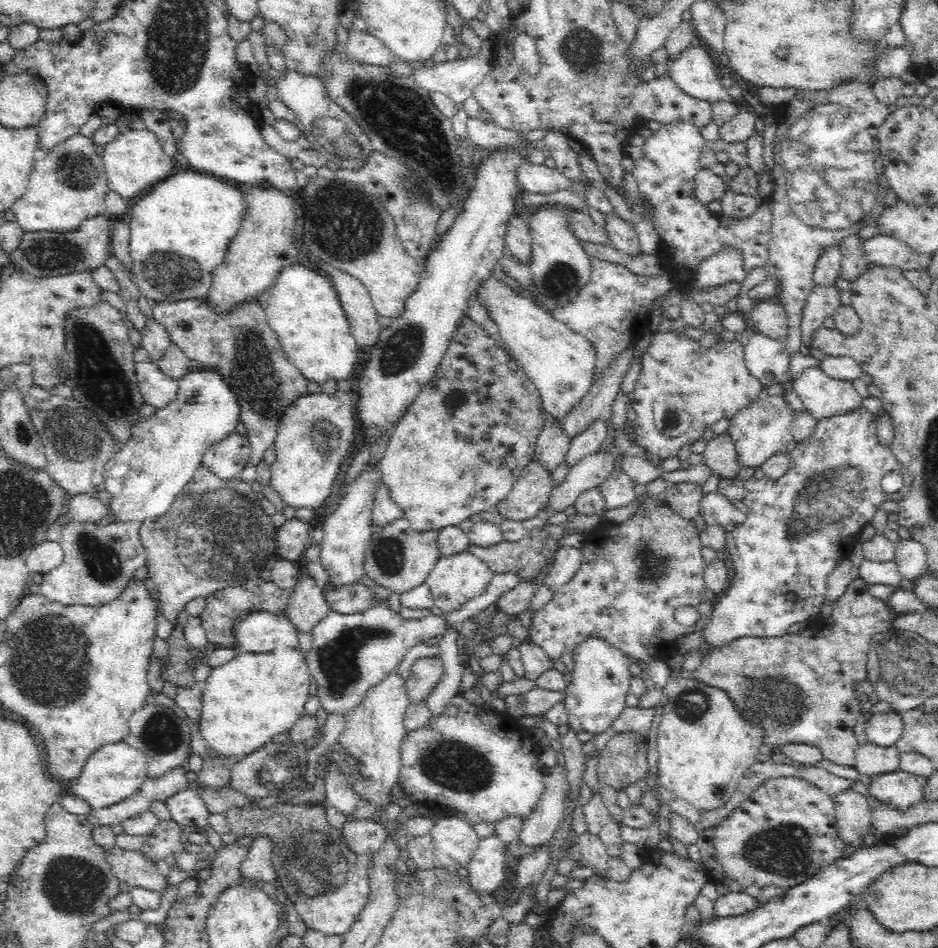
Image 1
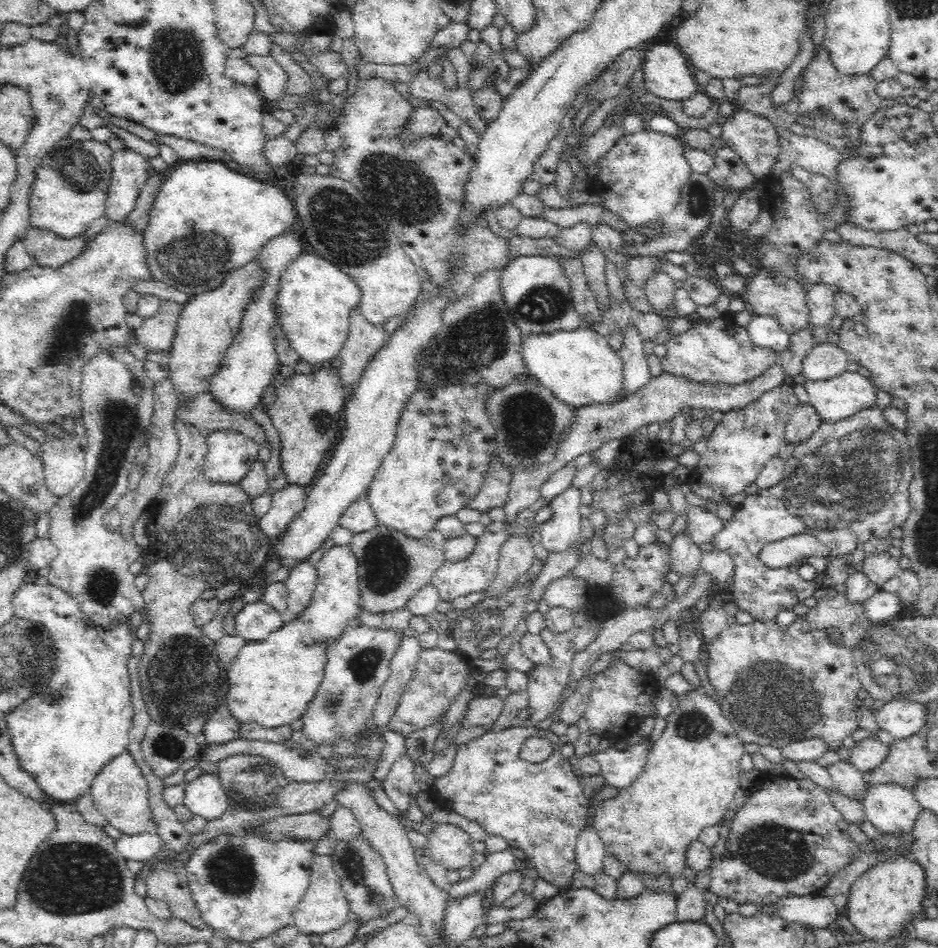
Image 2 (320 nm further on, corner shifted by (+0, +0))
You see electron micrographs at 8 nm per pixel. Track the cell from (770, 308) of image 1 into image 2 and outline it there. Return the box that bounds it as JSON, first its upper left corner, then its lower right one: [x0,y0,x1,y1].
[744,269,809,333]

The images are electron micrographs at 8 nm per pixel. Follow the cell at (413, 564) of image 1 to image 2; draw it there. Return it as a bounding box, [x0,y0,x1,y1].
[349,525,446,612]

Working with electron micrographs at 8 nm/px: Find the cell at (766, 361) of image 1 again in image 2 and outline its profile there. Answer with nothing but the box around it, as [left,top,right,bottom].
[747,314,791,356]

